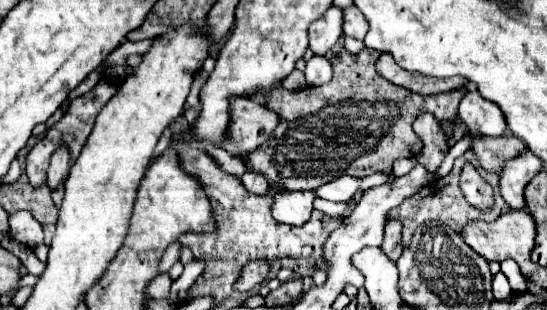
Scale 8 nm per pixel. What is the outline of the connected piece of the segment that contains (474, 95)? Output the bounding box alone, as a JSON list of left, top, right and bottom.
[458,88,506,136]

